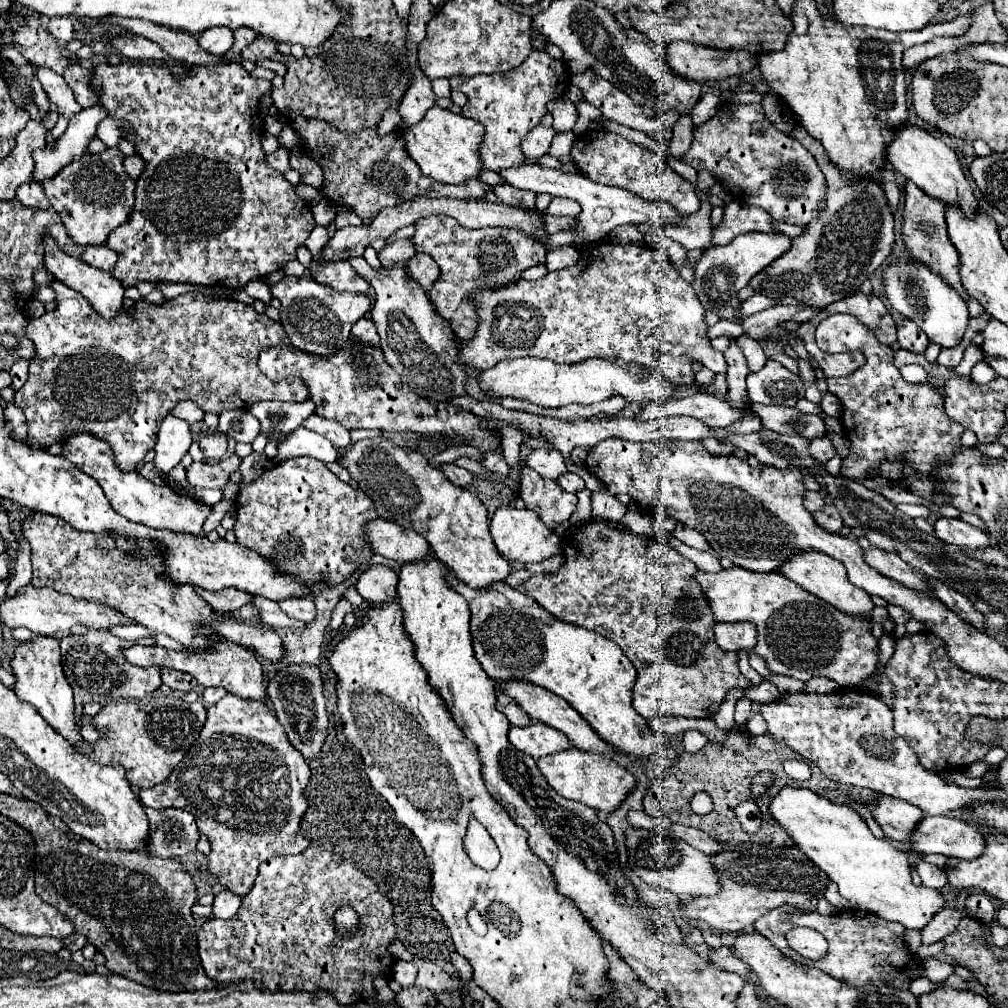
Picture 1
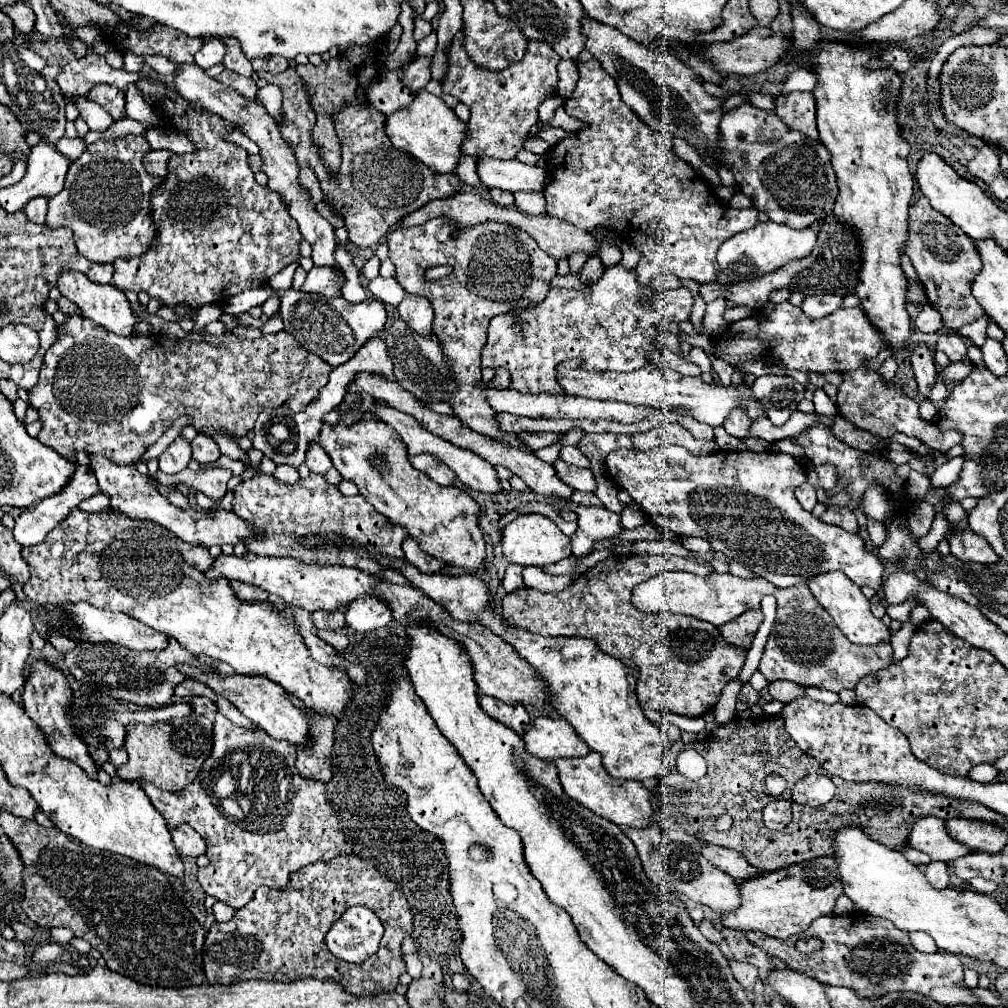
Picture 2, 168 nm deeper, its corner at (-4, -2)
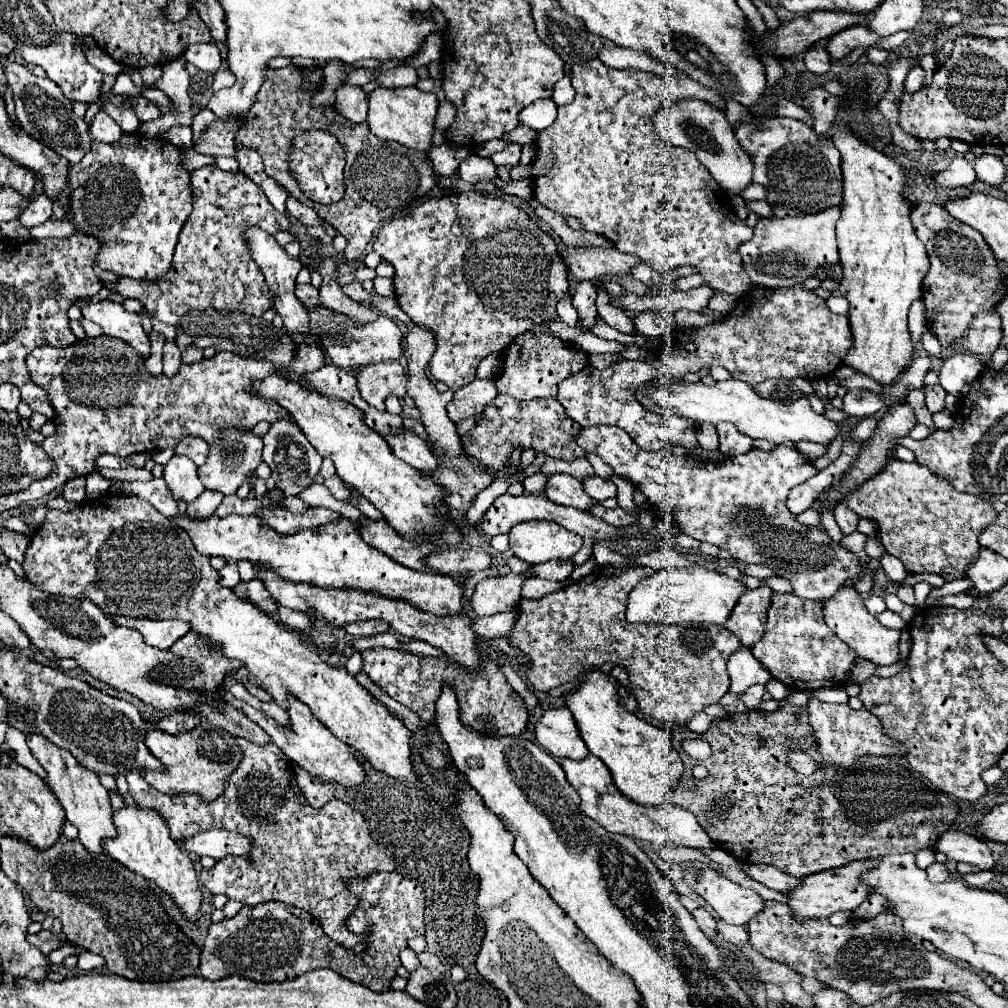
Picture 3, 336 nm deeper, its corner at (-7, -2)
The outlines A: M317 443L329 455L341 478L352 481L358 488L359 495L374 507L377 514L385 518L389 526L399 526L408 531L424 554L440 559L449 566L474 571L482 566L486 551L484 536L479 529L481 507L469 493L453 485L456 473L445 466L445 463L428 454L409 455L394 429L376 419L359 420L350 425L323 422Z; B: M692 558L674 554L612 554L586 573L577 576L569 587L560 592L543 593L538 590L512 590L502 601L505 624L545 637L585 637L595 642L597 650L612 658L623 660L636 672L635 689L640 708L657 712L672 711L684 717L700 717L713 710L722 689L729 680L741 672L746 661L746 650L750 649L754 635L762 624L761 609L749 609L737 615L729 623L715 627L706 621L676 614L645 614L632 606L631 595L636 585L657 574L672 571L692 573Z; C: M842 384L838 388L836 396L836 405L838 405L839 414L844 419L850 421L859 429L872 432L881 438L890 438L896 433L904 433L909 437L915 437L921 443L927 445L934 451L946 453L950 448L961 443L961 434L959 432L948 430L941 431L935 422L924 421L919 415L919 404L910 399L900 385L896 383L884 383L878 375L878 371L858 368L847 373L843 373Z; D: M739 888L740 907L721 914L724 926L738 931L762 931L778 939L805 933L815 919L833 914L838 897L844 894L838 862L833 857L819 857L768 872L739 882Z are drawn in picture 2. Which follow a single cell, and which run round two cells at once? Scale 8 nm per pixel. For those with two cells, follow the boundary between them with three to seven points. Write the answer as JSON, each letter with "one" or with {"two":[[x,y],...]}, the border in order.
{"A":{"two":[[409,455],[407,460],[429,478],[439,484],[452,485]]},"B":{"two":[[718,627],[719,633],[728,642],[745,650]]},"C":"one","D":"one"}

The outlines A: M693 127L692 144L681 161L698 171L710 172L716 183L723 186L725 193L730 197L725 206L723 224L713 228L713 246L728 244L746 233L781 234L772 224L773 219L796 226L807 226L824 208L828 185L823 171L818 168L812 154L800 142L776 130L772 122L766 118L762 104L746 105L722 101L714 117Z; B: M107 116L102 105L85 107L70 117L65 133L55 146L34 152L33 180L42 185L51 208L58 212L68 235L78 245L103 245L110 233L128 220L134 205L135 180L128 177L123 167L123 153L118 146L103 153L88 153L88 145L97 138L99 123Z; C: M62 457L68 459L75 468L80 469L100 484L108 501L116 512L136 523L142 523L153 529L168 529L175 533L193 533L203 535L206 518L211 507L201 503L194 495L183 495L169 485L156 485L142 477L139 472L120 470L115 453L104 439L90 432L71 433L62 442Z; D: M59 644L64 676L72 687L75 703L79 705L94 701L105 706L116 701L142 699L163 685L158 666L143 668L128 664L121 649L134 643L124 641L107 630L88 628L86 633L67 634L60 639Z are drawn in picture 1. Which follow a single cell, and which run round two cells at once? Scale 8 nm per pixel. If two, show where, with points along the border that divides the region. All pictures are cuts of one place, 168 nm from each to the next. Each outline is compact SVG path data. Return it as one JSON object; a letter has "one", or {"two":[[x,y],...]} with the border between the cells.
{"A":{"two":[[730,199],[735,199],[744,204],[760,206],[773,218]]},"B":{"two":[[87,153],[66,164],[58,172],[45,178],[40,183]]},"C":"one","D":"one"}

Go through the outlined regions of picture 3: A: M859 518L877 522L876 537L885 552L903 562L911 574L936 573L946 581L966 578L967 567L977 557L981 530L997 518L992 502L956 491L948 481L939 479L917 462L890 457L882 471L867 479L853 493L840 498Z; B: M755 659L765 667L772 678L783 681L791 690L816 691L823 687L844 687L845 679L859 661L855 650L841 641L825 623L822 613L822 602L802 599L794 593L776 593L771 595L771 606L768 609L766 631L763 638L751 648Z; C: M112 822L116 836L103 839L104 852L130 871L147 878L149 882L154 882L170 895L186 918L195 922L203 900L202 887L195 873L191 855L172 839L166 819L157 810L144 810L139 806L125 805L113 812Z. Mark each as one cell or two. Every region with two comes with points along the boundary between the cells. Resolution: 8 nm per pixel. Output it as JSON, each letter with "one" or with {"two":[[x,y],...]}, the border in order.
{"A":"one","B":"one","C":"one"}

